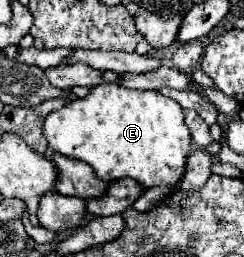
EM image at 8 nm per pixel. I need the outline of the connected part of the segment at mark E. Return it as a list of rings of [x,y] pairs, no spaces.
[[[98,84],[84,98],[76,98],[64,108],[46,116],[44,136],[52,152],[90,164],[98,178],[106,182],[134,178],[144,188],[180,182],[192,144],[192,136],[184,124],[184,112],[178,102],[162,96],[160,92],[130,90],[120,84]]]

